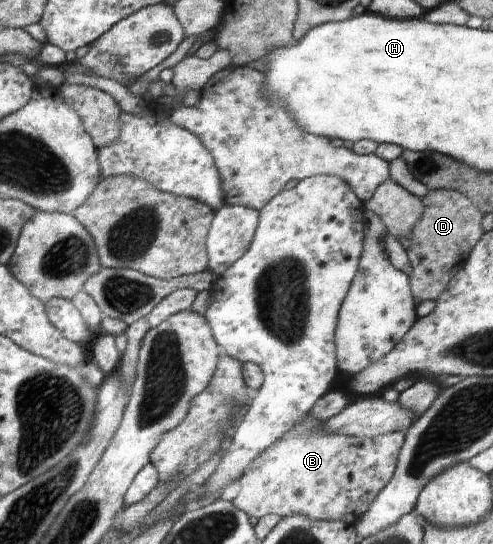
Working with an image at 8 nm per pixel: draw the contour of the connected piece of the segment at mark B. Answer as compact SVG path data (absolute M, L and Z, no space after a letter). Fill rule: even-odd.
M309 414L303 423L295 425L289 433L254 458L246 472L238 478L239 493L231 502L259 519L271 513L281 518L300 514L314 521L343 521L355 526L394 476L406 433L405 430L397 430L373 438L330 435L322 430L322 422L311 419Z

